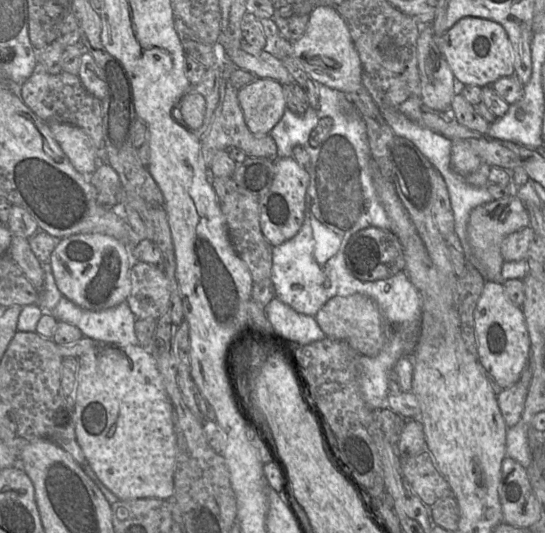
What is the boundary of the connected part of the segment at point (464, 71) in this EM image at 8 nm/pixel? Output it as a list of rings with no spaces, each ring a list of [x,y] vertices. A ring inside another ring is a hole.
[[[478,17],[460,19],[440,37],[438,48],[460,86],[491,87],[498,79],[515,75],[509,37],[505,29],[493,20]]]

